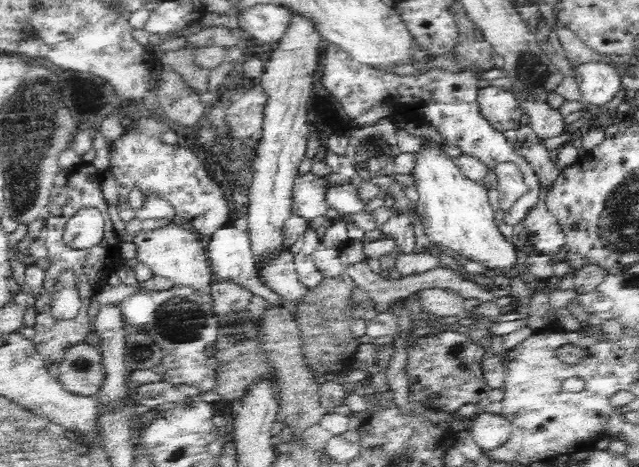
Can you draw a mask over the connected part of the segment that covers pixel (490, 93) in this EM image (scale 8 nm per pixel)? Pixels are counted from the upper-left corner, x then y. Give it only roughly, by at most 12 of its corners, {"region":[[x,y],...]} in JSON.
{"region":[[479,88],[481,114],[498,131],[517,130],[523,116],[514,94]]}

